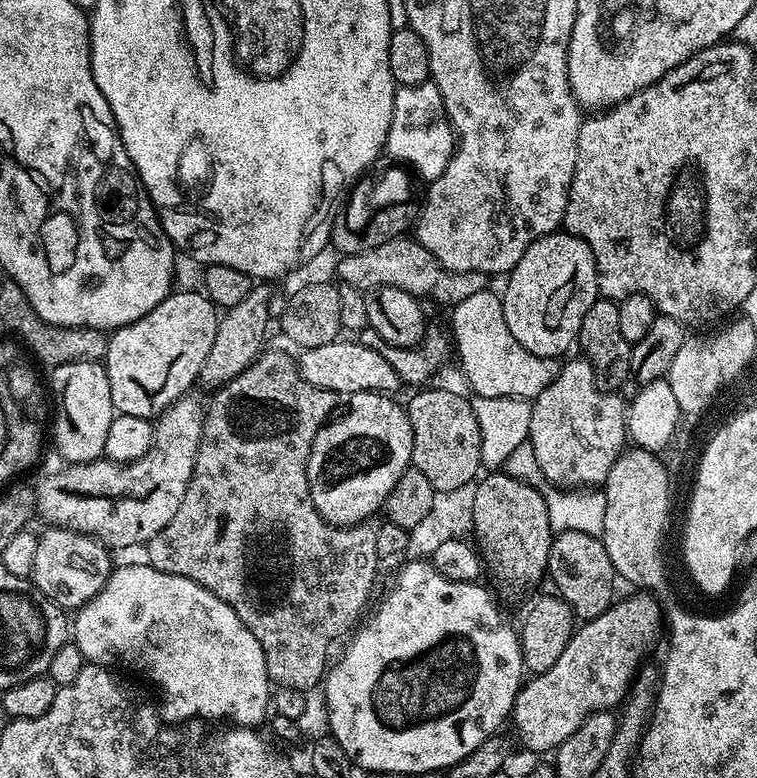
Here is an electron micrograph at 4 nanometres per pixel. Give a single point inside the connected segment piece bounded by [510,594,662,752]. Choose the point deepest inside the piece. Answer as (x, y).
(596, 670)

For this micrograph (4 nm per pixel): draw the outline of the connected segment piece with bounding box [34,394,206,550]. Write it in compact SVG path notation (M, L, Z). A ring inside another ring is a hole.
M185 394L175 400L171 408L167 408L155 417L152 429L152 448L133 464L115 464L113 460L101 458L85 464L68 464L61 472L52 472L40 485L35 485L37 517L41 516L45 525L54 528L73 528L76 532L85 532L95 536L109 549L132 548L135 544L147 545L178 514L178 506L182 506L182 498L186 498L186 486L190 486L192 471L196 465L196 451L200 449L200 439L204 436L203 403Z

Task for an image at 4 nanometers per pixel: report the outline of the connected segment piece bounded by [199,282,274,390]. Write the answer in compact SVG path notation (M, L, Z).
M268 282L253 283L252 289L246 298L238 305L227 309L217 319L216 333L214 334L214 346L210 346L210 354L206 354L206 362L202 362L199 383L205 384L209 390L223 388L238 374L246 371L260 353L265 351L266 343L263 338L266 320L269 318L270 298L274 295L274 288Z

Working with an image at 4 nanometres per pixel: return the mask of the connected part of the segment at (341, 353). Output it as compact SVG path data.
M337 338L326 346L303 349L298 356L298 371L301 378L310 382L310 386L330 390L344 398L351 398L355 392L396 394L396 391L401 391L402 385L398 374L394 374L390 362L386 362L383 351L379 347L371 348L368 344L355 344L352 340L355 339Z

